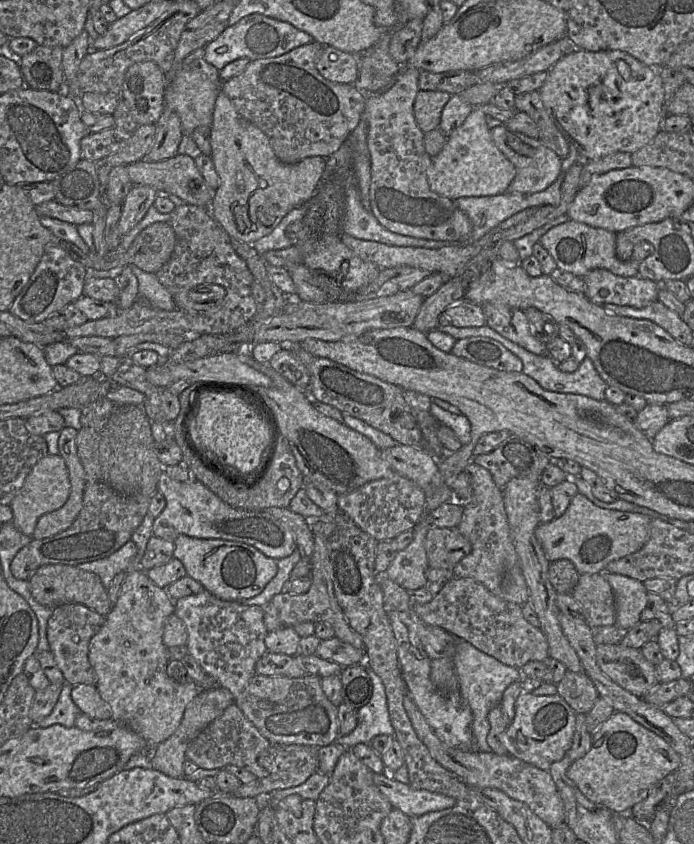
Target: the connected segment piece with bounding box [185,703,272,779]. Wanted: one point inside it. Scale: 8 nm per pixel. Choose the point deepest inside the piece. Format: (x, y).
(230, 739)

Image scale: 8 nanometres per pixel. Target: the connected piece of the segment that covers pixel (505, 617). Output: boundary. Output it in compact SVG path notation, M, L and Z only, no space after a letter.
M453 578L430 602L413 604L409 611L421 623L440 627L502 664L520 669L530 661L546 661L550 658L545 634L524 618L522 607L493 595L471 578Z

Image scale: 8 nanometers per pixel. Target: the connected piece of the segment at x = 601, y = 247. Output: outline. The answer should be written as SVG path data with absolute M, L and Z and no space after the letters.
M574 220L551 228L540 238L539 242L551 254L557 267L579 277L584 277L591 270L598 268L609 270L623 277L639 276L640 263L654 251L654 246L650 242L641 241L634 246L631 258L623 261L616 254L615 232Z

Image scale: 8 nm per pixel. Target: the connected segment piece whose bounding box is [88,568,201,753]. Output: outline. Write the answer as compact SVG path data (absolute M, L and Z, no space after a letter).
M132 569L124 578L118 599L105 617L103 626L89 642L88 659L97 675L95 687L101 698L109 704L111 719L141 736L149 753L175 732L185 708L201 691L189 678L172 676L172 680L167 674L168 649L163 643L163 633L165 620L174 613L174 602L164 588L149 579L146 571Z

